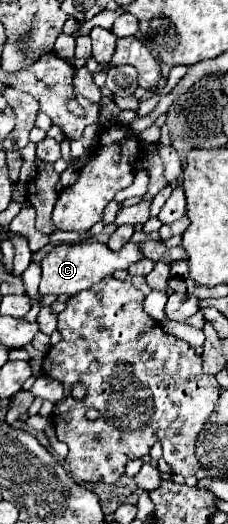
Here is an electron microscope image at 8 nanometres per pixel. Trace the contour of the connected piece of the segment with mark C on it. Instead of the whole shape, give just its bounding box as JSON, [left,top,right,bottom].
[39,243,145,295]

